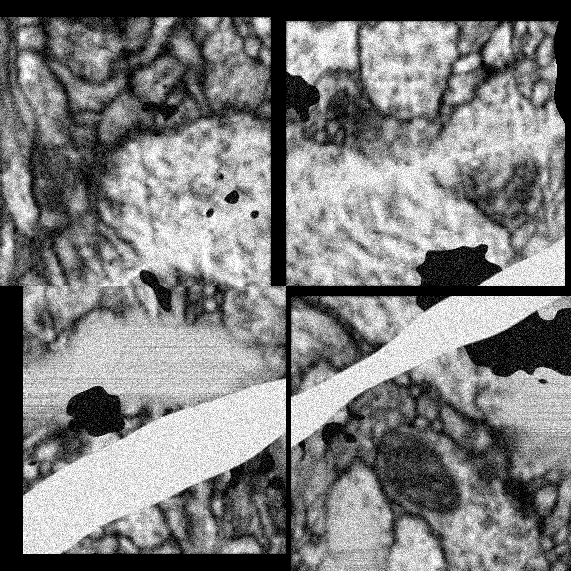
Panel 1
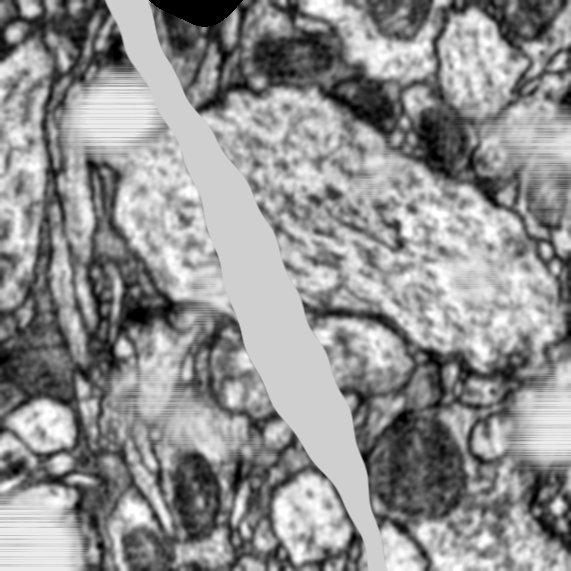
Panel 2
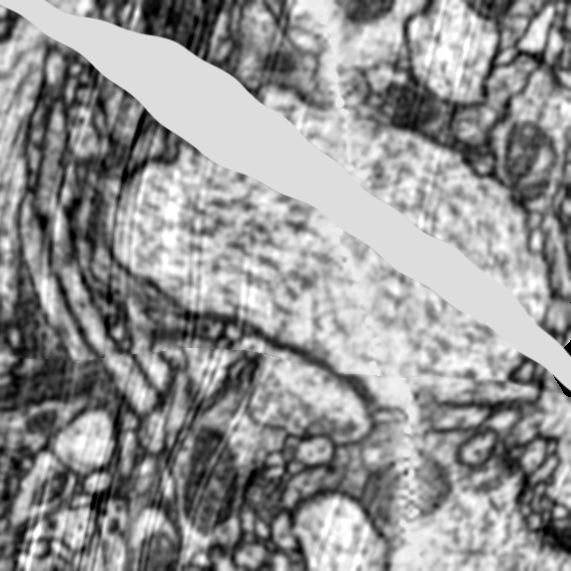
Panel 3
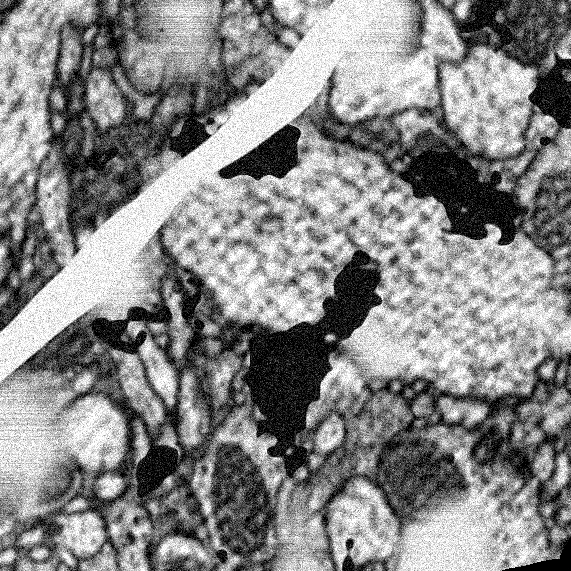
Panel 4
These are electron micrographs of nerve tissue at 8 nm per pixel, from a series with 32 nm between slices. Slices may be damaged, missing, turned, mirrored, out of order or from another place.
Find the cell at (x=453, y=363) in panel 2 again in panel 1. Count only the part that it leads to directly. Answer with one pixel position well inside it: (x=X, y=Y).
(x=428, y=408)

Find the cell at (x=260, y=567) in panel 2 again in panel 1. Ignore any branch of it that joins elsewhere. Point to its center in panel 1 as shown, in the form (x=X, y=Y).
(x=309, y=569)

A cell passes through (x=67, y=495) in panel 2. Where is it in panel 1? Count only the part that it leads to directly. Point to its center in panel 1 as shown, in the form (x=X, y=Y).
(x=144, y=523)

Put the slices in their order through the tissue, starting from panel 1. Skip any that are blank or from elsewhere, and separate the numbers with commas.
1, 4, 3, 2

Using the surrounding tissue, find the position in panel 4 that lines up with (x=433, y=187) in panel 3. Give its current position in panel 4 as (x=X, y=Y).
(x=459, y=248)

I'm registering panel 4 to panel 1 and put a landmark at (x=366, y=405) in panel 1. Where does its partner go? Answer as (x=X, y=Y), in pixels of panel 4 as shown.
(x=360, y=425)

